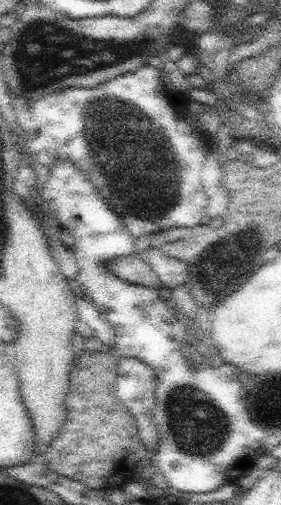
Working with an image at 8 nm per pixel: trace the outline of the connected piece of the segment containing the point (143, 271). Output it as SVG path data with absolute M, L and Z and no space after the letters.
M129 254L112 259L108 264L108 271L112 271L114 275L133 284L146 285L149 287L162 286L162 281L154 275L154 271L150 265L137 254Z

